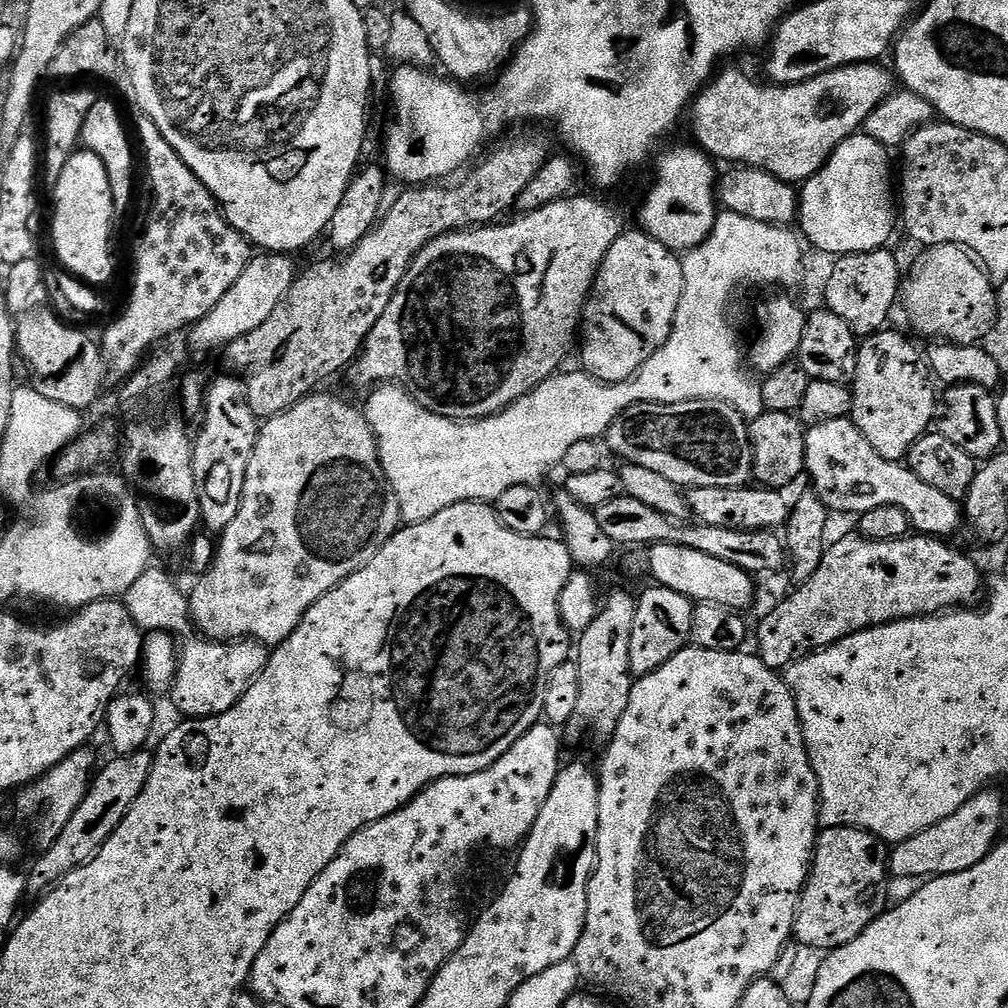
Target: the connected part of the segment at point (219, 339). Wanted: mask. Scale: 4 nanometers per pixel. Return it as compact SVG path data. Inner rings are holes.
M256 254L242 270L242 278L226 290L226 295L222 297L222 302L210 310L196 324L191 325L187 333L188 344L196 352L216 352L228 347L234 338L242 338L242 334L250 334L250 330L258 330L266 318L270 318L274 306L282 302L286 290L295 282L298 275L298 267L291 255L288 254Z

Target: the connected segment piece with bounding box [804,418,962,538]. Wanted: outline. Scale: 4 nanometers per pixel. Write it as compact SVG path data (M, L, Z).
M851 419L835 420L834 422L822 422L813 424L805 431L804 441L804 467L807 479L812 479L811 491L826 507L829 513L853 512L859 514L866 510L878 510L878 506L898 506L908 515L908 523L917 533L933 538L952 538L956 531L962 528L962 508L957 501L950 499L942 490L934 490L927 482L922 482L918 474L914 474L903 463L882 458L866 438L852 423Z

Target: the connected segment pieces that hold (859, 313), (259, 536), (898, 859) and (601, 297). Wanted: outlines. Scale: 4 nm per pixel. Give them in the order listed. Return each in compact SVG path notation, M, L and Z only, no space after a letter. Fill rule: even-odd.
M877 250L875 252L852 252L849 256L840 256L835 261L832 273L823 285L824 300L823 303L834 314L838 314L838 318L842 318L842 322L846 322L852 327L857 337L867 338L873 332L881 331L885 327L884 324L888 320L888 315L892 312L892 307L897 307L900 289L902 287L902 264L895 260L888 253L888 250Z
M313 394L305 400L299 400L293 408L288 408L282 414L269 416L259 425L256 433L254 454L250 454L250 466L246 466L246 486L242 486L242 506L238 506L238 515L219 537L218 547L212 557L212 564L199 577L200 581L190 591L190 620L200 627L199 635L209 640L235 642L238 640L256 640L259 644L275 646L282 643L302 622L306 610L318 602L334 586L338 586L350 574L362 570L386 546L386 542L395 532L400 531L402 521L398 498L382 470L380 451L376 445L376 436L368 425L368 419L359 407L347 404L336 396L320 396Z
M985 790L974 794L950 818L942 818L934 826L914 834L908 840L895 845L891 849L888 866L893 877L900 880L916 880L934 876L949 876L962 870L970 870L978 866L992 853L1001 839L1000 823L1004 820L1004 800L996 790Z
M625 230L620 233L620 237L614 242L614 246L610 246L610 250L598 270L596 281L592 284L592 292L588 295L588 300L584 303L582 339L578 344L578 352L580 348L580 360L584 363L581 364L583 371L587 372L589 376L593 376L595 380L601 380L604 384L621 384L624 380L631 380L632 377L636 375L637 370L667 342L672 333L674 322L676 321L678 302L682 298L682 266L680 265L680 261L681 257L677 255L677 253L666 247L662 242L655 240L653 236L648 235L648 233L643 230L637 230L637 232Z

